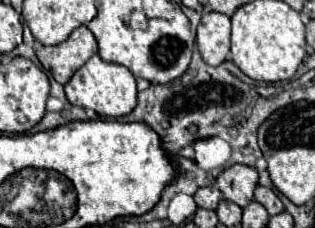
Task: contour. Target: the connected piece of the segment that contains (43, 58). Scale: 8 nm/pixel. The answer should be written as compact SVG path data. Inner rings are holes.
M86 25L78 27L66 41L62 41L62 43L58 43L58 45L48 45L48 47L42 45L42 47L36 49L36 55L38 55L40 63L42 63L42 67L44 67L46 71L50 71L52 77L54 77L58 83L62 83L62 85L68 83L70 77L74 75L74 71L80 69L94 53L98 53L98 45L96 45L96 39L94 39L94 35L90 33L90 29L88 29Z

